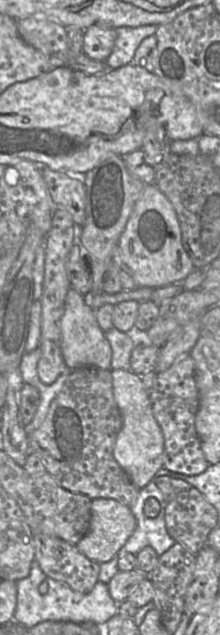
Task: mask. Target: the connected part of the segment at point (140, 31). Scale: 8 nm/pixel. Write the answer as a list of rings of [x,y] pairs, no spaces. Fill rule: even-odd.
[[[158,25],[116,28],[116,40],[110,56],[106,59],[107,69],[117,69],[131,64],[136,49],[143,39],[155,35]]]

